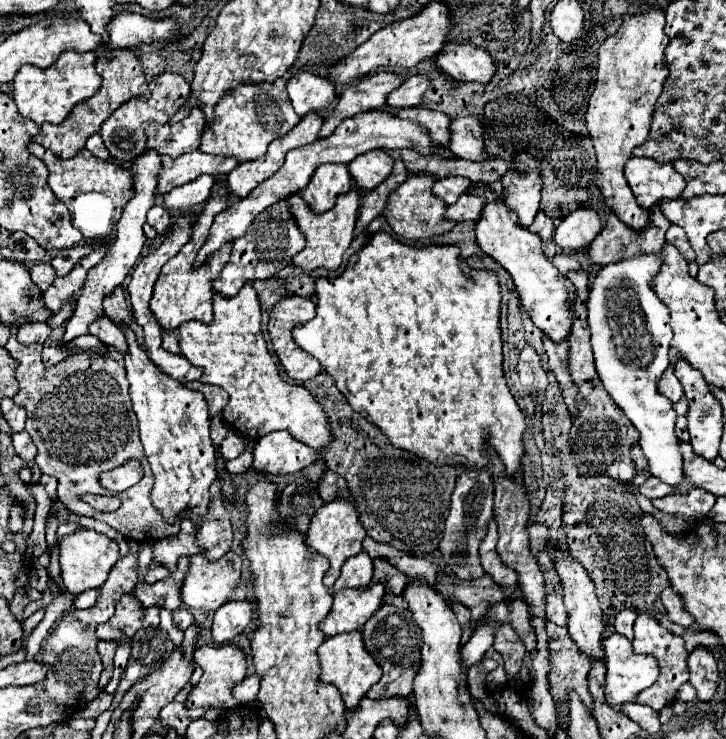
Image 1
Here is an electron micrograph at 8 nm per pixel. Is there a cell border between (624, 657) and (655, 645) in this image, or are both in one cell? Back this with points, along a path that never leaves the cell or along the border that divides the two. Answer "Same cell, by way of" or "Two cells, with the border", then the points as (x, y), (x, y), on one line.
Two cells, with the border (632, 640), (633, 650), (636, 653), (654, 656), (660, 670), (655, 683), (646, 690), (639, 692), (634, 697), (634, 702)

